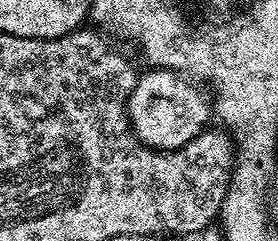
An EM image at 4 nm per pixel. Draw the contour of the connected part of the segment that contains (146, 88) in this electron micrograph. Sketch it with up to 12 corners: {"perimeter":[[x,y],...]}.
{"perimeter":[[173,69],[129,95],[133,134],[174,151],[210,126],[210,96]]}

